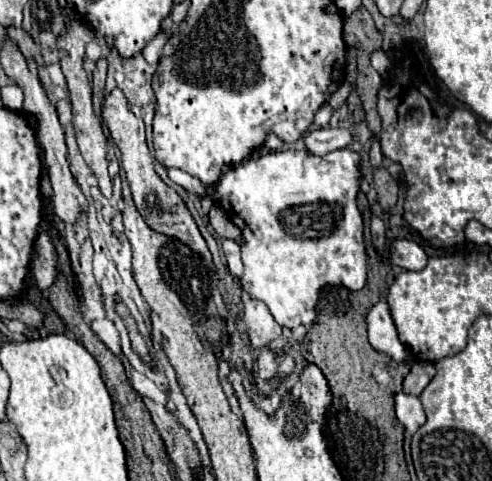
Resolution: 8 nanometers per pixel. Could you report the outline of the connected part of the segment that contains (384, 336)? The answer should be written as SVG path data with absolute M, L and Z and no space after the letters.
M385 300L377 302L367 314L367 330L369 342L375 350L389 354L393 360L405 360L407 348L401 344L393 318L389 314L389 304Z

